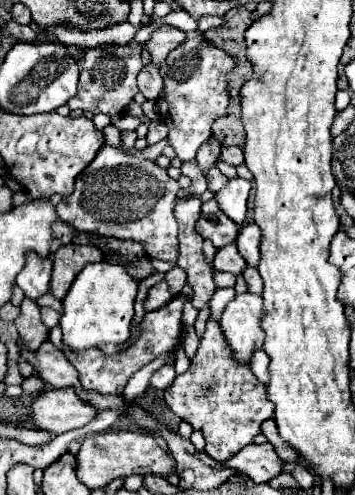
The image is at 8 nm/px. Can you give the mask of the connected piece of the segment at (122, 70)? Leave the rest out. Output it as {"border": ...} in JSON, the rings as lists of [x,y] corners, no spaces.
{"border":[[[129,43],[125,47],[119,45],[99,45],[93,49],[81,49],[71,45],[71,55],[75,55],[81,77],[79,77],[79,91],[77,95],[67,103],[69,109],[81,109],[89,113],[105,113],[109,117],[121,115],[123,109],[133,101],[137,89],[137,73],[143,69],[141,65],[141,45]]]}

